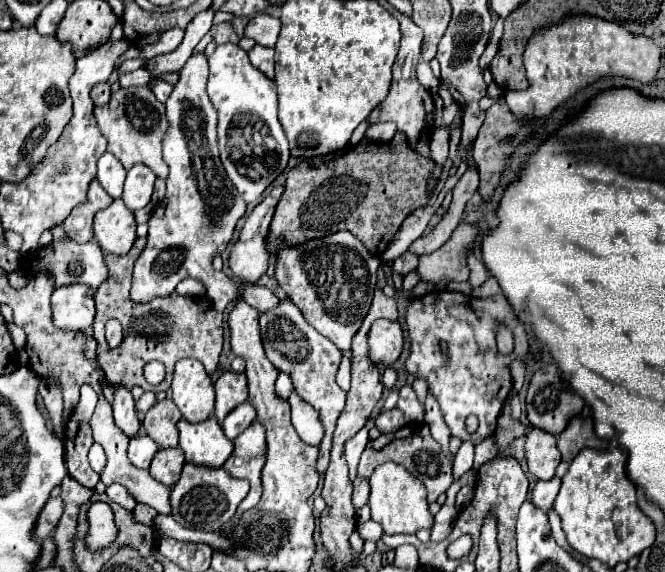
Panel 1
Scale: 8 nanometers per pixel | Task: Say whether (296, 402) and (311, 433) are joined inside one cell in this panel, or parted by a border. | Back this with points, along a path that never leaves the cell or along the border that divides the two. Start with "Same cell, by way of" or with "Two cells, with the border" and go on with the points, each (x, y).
Same cell, by way of (303, 418)

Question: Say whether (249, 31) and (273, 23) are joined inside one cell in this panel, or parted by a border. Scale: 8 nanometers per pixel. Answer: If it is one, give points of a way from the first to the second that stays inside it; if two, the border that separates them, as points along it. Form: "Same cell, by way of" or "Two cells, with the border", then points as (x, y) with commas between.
Same cell, by way of (261, 24)

